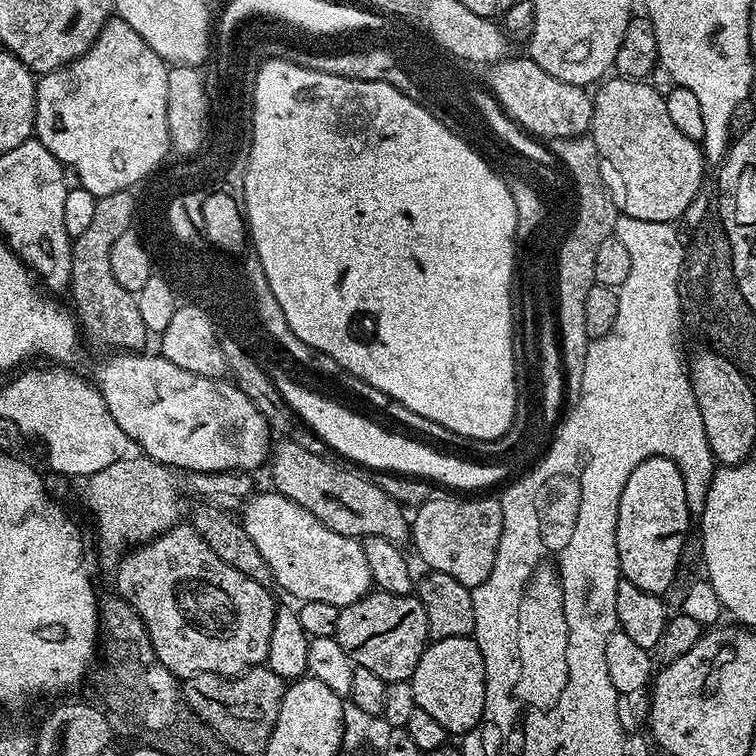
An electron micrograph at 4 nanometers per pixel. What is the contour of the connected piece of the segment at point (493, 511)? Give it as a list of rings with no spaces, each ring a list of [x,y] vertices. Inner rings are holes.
[[[435,494],[415,509],[410,520],[410,544],[416,547],[425,569],[450,574],[462,586],[476,588],[494,570],[498,542],[502,538],[502,506],[492,494]]]

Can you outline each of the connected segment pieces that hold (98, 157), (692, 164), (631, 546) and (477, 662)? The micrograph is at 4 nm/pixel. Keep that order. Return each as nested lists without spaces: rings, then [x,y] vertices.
[[[109,18],[104,23],[104,28],[98,34],[98,38],[94,42],[94,46],[90,46],[90,50],[86,50],[86,54],[82,54],[74,62],[70,62],[66,67],[59,68],[53,72],[45,72],[37,79],[36,82],[36,130],[35,139],[42,142],[42,146],[46,146],[46,150],[50,150],[50,154],[54,154],[54,158],[58,158],[65,169],[76,171],[79,187],[85,188],[90,194],[97,198],[106,194],[114,194],[115,192],[123,192],[131,189],[131,184],[136,184],[139,180],[144,180],[170,153],[170,145],[172,135],[168,133],[168,119],[166,118],[166,106],[168,99],[166,98],[166,82],[168,81],[169,65],[158,54],[154,54],[154,50],[150,50],[150,46],[146,46],[146,42],[142,42],[139,34],[129,26],[124,20],[119,18]]]
[[[619,74],[605,79],[592,96],[592,127],[590,135],[598,146],[601,161],[616,171],[620,184],[624,187],[623,215],[630,218],[642,218],[645,222],[679,221],[679,216],[691,206],[700,192],[700,183],[704,180],[704,149],[697,141],[686,138],[678,126],[674,126],[666,110],[665,93],[651,88],[644,80],[629,80]]]
[[[661,454],[642,461],[630,478],[626,478],[622,498],[618,502],[616,545],[620,575],[634,582],[638,590],[657,594],[664,593],[673,582],[683,540],[690,531],[688,488],[684,485],[679,466],[675,464],[677,461],[668,458]]]
[[[472,636],[432,640],[424,649],[411,681],[417,708],[426,710],[450,734],[466,734],[480,724],[486,702],[486,674],[482,650]]]

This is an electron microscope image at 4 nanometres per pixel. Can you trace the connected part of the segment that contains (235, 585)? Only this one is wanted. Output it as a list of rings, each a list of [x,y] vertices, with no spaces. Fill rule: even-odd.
[[[190,526],[173,528],[167,538],[157,538],[143,545],[142,552],[144,552],[144,556],[129,554],[124,557],[122,561],[124,576],[117,578],[115,591],[126,602],[130,602],[130,606],[134,606],[134,610],[142,618],[142,622],[152,639],[156,659],[162,662],[162,666],[166,666],[166,670],[173,672],[177,678],[187,678],[199,672],[214,672],[218,676],[235,678],[244,675],[249,668],[263,665],[267,661],[270,650],[270,634],[274,634],[274,618],[278,604],[277,601],[272,601],[271,594],[267,592],[269,589],[265,585],[254,582],[254,578],[242,574],[242,570],[234,570],[234,566],[222,562],[222,558],[218,558],[218,554],[214,554],[214,550],[210,550],[210,546],[206,546],[203,538]]]

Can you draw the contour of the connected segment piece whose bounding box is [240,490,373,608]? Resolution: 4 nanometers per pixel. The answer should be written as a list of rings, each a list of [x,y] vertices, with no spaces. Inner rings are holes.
[[[267,491],[264,494],[255,493],[245,501],[240,521],[268,563],[275,584],[301,603],[329,602],[339,608],[367,595],[373,583],[363,543],[355,537],[330,530],[305,507],[279,492]]]

